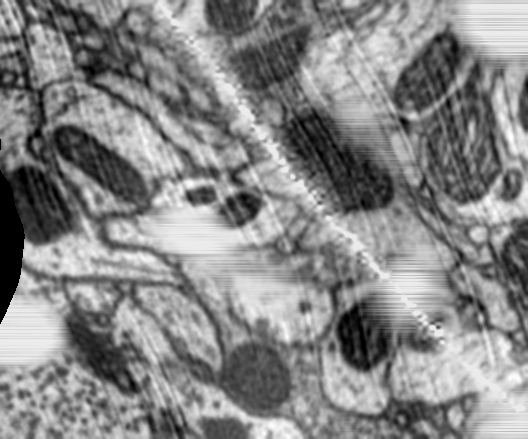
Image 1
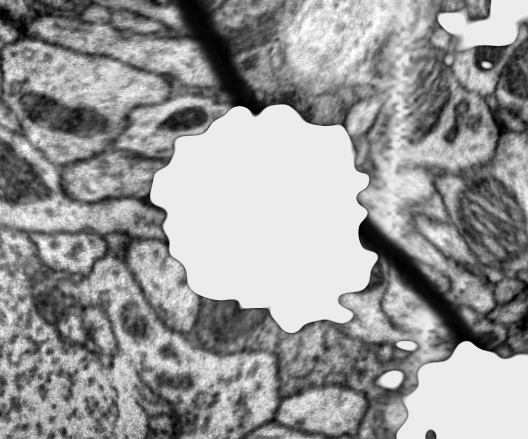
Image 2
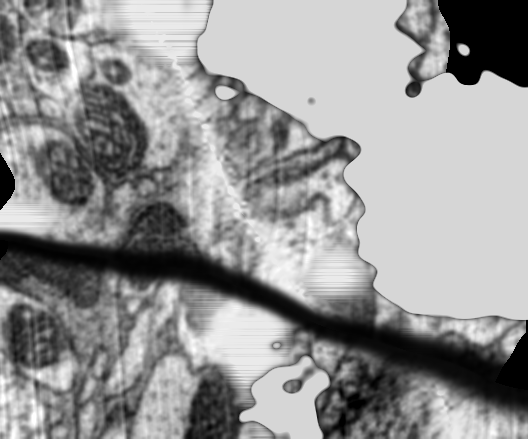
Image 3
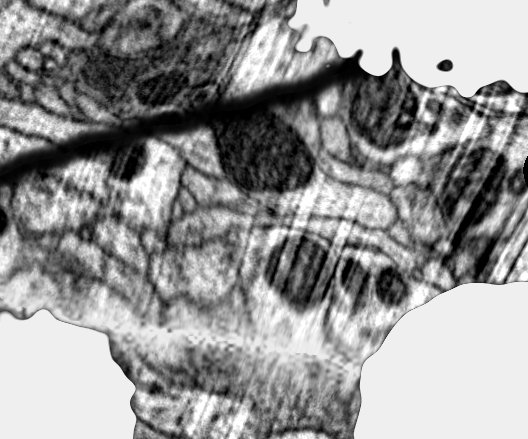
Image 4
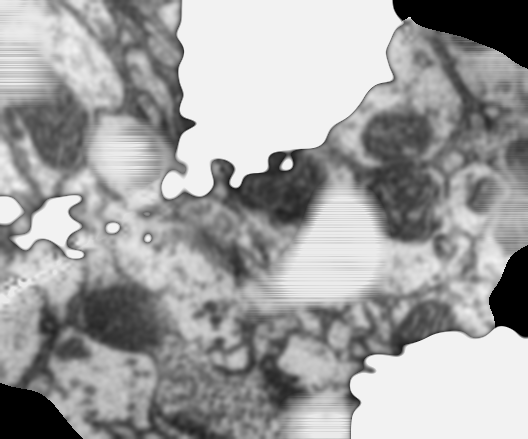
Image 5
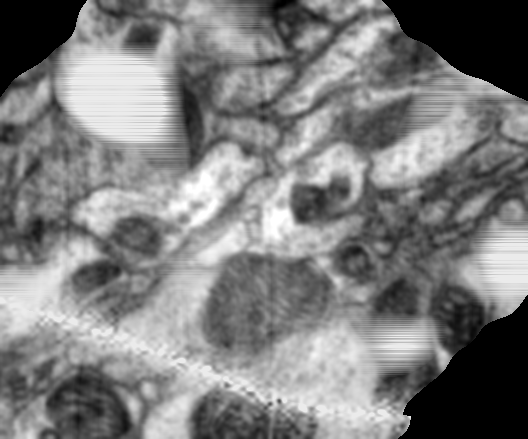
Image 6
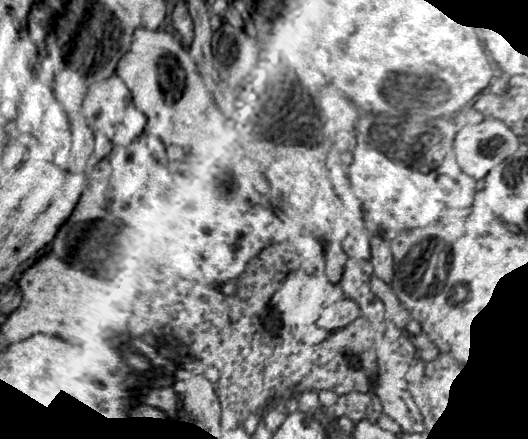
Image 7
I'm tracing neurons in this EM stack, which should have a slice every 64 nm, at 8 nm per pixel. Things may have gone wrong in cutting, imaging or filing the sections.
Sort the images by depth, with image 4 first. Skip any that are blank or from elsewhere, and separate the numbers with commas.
4, 2, 1, 6, 3, 5, 7

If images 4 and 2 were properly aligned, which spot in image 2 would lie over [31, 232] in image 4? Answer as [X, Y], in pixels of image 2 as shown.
[75, 201]

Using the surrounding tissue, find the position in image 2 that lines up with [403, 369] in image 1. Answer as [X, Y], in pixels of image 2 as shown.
[401, 301]

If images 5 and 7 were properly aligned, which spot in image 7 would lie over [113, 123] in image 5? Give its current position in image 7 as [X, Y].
[147, 40]

